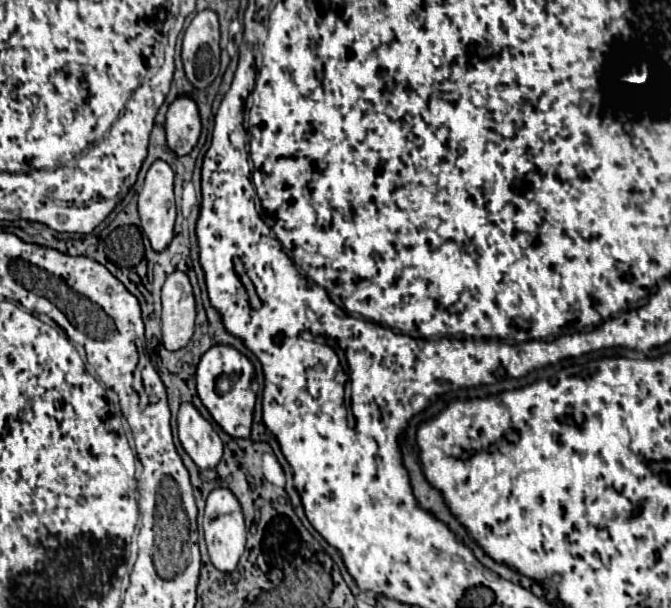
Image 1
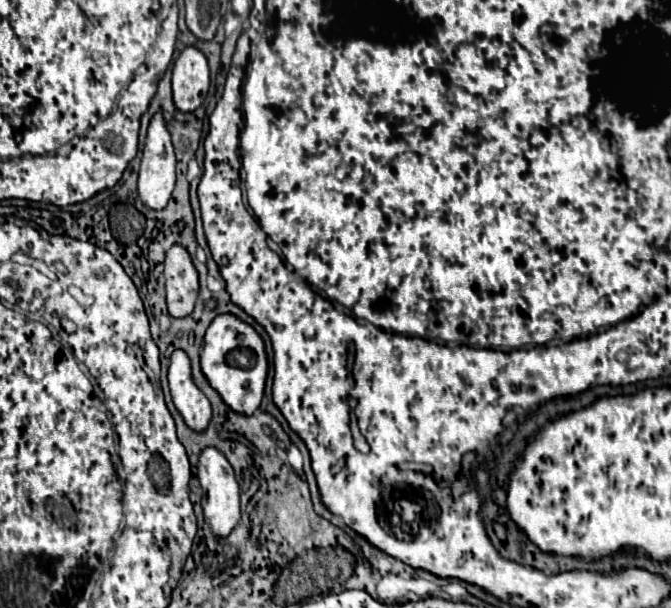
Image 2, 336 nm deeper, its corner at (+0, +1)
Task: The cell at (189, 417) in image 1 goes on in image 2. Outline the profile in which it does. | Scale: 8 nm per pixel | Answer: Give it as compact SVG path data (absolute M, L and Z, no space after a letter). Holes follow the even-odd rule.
M175 351L169 365L171 397L191 431L203 433L211 421L209 399L195 387L191 379L191 365L185 351Z

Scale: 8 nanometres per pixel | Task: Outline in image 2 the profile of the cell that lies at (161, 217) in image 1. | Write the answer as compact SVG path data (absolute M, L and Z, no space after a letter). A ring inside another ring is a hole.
M157 113L151 119L149 131L147 131L147 141L143 147L143 159L141 159L141 169L139 169L139 199L143 201L145 207L161 211L167 207L171 193L175 187L175 153L171 145L171 135L165 127L163 115Z

